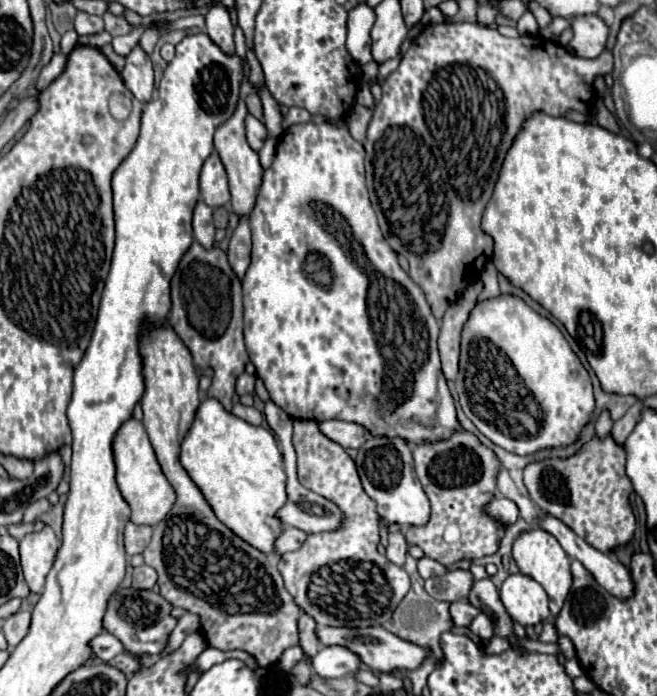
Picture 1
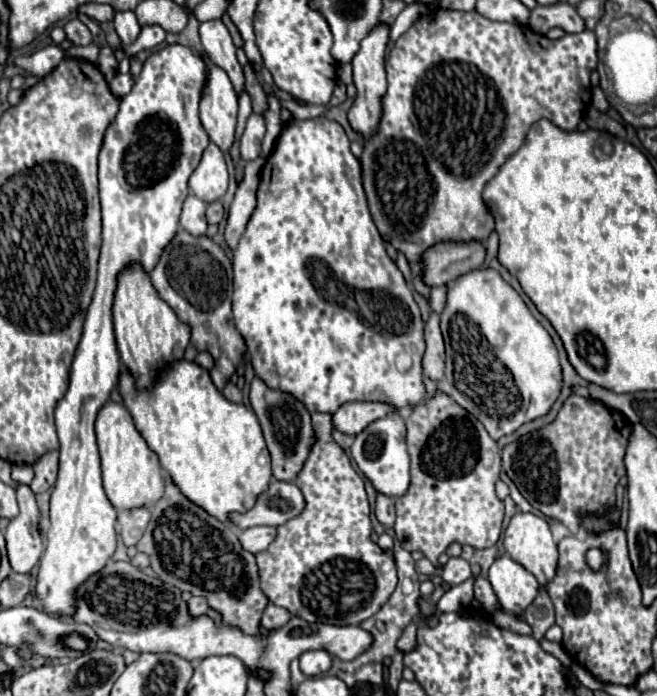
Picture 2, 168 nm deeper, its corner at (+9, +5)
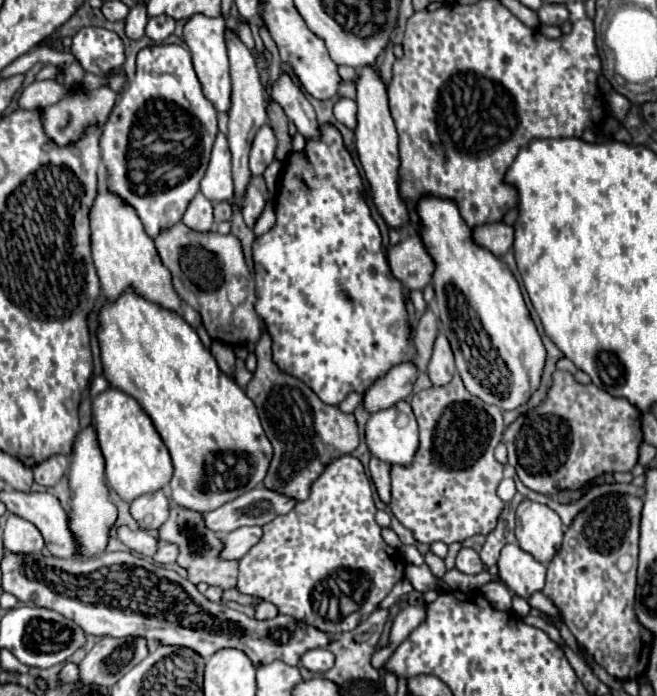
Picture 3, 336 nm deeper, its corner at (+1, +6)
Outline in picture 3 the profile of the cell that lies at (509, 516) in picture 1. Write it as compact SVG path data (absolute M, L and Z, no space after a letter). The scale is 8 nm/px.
M502 478L500 486L498 486L498 496L500 496L504 502L508 502L508 500L512 500L514 494L516 494L514 480L512 480L512 478Z

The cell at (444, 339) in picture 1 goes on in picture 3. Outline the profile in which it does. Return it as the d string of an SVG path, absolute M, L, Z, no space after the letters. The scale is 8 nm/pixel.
M438 334L436 344L434 344L434 354L432 360L428 364L428 376L432 380L434 386L444 386L452 380L456 366L454 366L454 356L452 356L452 348L446 340L444 334Z

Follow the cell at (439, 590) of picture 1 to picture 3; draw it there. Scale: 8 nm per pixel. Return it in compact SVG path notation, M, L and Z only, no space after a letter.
M462 548L456 556L456 568L464 574L478 574L484 570L484 564L474 548Z

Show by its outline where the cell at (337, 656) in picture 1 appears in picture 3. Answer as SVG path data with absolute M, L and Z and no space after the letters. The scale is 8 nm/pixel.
M312 648L312 650L302 654L300 664L304 668L308 668L310 672L314 672L314 674L326 672L326 670L330 670L334 666L334 654L330 650L326 650L326 648Z

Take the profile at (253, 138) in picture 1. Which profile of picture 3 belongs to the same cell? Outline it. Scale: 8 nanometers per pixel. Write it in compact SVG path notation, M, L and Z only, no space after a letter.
M262 126L254 138L252 152L250 152L250 172L252 176L264 174L268 164L274 160L274 150L276 150L276 136L270 126Z

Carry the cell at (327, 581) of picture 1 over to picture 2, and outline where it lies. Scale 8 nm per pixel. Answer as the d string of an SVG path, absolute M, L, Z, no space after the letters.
M312 413L312 429L316 441L310 447L308 459L296 485L304 493L306 509L302 515L290 519L278 527L274 543L256 555L260 569L260 585L268 595L270 603L288 609L292 615L308 623L330 623L330 625L360 625L364 619L376 615L380 607L390 599L398 583L394 557L382 551L372 539L372 521L370 521L370 503L364 489L362 477L350 465L344 449L332 439L332 415Z

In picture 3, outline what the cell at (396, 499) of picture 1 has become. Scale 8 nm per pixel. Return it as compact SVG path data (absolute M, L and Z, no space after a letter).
M396 402L388 410L368 416L366 444L372 456L388 464L408 466L418 450L418 426L410 404Z

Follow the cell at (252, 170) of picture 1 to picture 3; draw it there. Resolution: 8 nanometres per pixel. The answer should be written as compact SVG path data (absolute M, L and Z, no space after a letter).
M192 14L192 18L184 24L184 42L188 44L192 52L194 70L200 78L200 84L204 88L204 96L216 106L218 112L228 112L230 108L230 68L228 68L228 54L226 54L226 40L224 40L226 22L222 16L208 18L204 14Z

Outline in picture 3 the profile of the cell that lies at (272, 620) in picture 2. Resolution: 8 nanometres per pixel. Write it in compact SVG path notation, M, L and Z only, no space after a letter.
M260 602L256 606L256 618L258 620L268 620L268 618L276 618L278 616L278 608L268 604L268 602Z

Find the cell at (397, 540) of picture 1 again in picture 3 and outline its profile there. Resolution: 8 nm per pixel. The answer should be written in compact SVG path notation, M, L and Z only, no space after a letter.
M372 456L370 464L368 464L368 470L370 470L372 482L374 482L380 498L388 504L390 502L390 466Z

